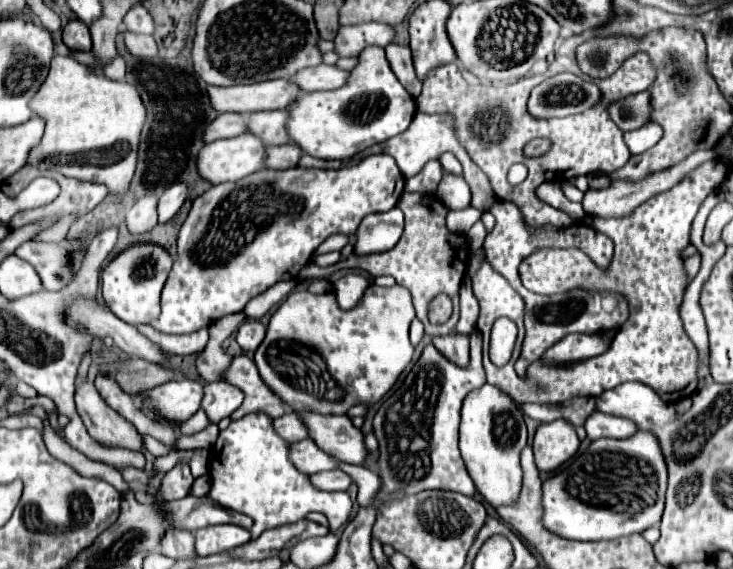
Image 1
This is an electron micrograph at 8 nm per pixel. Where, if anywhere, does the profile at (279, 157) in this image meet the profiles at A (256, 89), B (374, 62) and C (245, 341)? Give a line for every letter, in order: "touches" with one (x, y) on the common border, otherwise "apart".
A: apart
B: touches (300, 147)
C: apart

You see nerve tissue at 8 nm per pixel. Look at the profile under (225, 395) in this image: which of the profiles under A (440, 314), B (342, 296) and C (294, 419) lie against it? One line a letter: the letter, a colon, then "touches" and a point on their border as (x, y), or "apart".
A: apart
B: apart
C: apart

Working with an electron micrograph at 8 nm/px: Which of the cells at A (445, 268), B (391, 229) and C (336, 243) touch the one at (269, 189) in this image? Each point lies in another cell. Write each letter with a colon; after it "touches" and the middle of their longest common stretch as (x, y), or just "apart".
A: touches (399, 197)
B: touches (370, 214)
C: touches (329, 236)

